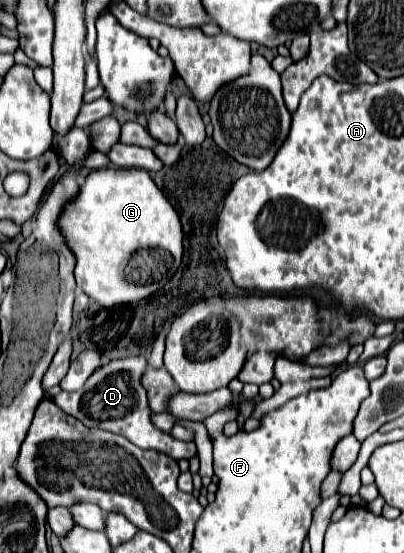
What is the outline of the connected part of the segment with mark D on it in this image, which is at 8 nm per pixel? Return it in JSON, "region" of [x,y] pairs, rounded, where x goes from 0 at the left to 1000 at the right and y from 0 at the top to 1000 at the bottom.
{"region":[[[359,644],[275,651],[255,662],[245,662],[200,705],[146,709],[131,720],[131,727],[141,727],[141,734],[151,734],[151,741],[196,756],[220,774],[250,774],[250,778],[265,778],[280,785],[300,785],[319,799],[329,799],[334,807],[344,807],[354,814],[379,810],[379,814],[399,814],[399,817],[418,821],[433,832],[448,832],[448,828],[468,832],[473,825],[488,821],[483,803],[478,799],[448,799],[448,796],[428,792],[423,785],[403,781],[399,774],[389,774],[379,767],[379,745],[369,738],[364,705],[354,705],[354,694],[349,694],[359,669],[364,669],[364,647]]]}

